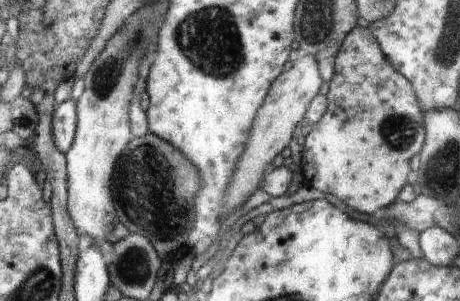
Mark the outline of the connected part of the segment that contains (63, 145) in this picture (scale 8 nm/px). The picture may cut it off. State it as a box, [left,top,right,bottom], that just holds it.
[53,99,78,154]

